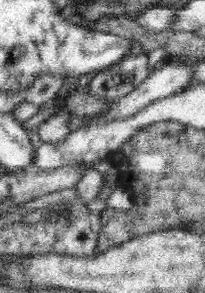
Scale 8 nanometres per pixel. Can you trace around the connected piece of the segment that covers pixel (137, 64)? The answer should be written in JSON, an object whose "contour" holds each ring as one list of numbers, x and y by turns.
{"contour":[[141,51,121,59,105,70,91,74,89,93,106,101,134,91,150,74,148,55]]}

